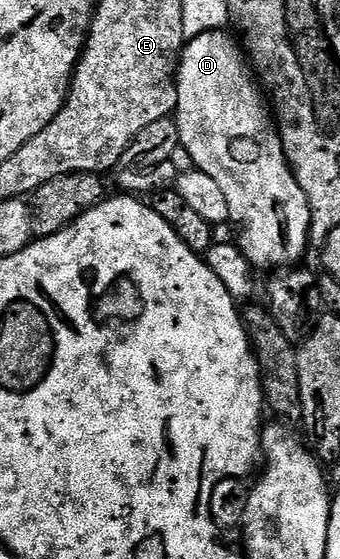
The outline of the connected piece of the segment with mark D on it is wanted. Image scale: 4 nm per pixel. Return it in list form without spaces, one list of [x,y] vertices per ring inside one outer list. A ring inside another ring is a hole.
[[[229,31],[205,32],[183,47],[178,62],[176,121],[180,144],[187,148],[195,169],[208,174],[228,198],[229,223],[239,228],[236,245],[251,269],[286,270],[297,265],[306,252],[306,243],[312,239],[308,198],[304,198],[304,190],[300,190],[300,182],[296,182],[286,160],[271,109],[248,67],[247,57]]]

